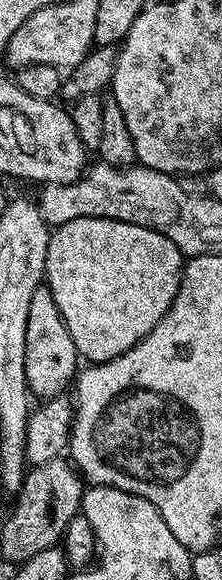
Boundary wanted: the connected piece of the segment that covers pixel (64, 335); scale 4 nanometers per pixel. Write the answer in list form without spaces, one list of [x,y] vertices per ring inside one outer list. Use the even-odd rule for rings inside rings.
[[[44,283],[37,288],[35,295],[31,295],[31,308],[27,310],[25,370],[29,392],[37,399],[64,394],[64,389],[68,385],[70,388],[71,382],[79,372],[79,358],[75,343],[71,343],[71,331],[67,331],[67,323],[63,323],[63,315],[55,305],[55,295]]]

